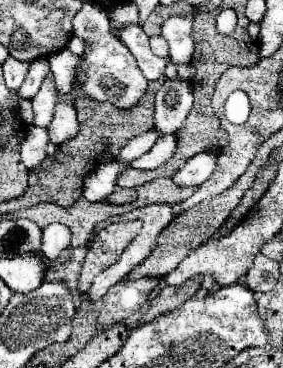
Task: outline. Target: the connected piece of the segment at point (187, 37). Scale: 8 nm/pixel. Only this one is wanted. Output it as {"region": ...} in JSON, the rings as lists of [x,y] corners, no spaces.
{"region":[[[168,18],[162,26],[162,36],[170,46],[170,62],[190,64],[194,52],[192,40],[192,18]]]}

